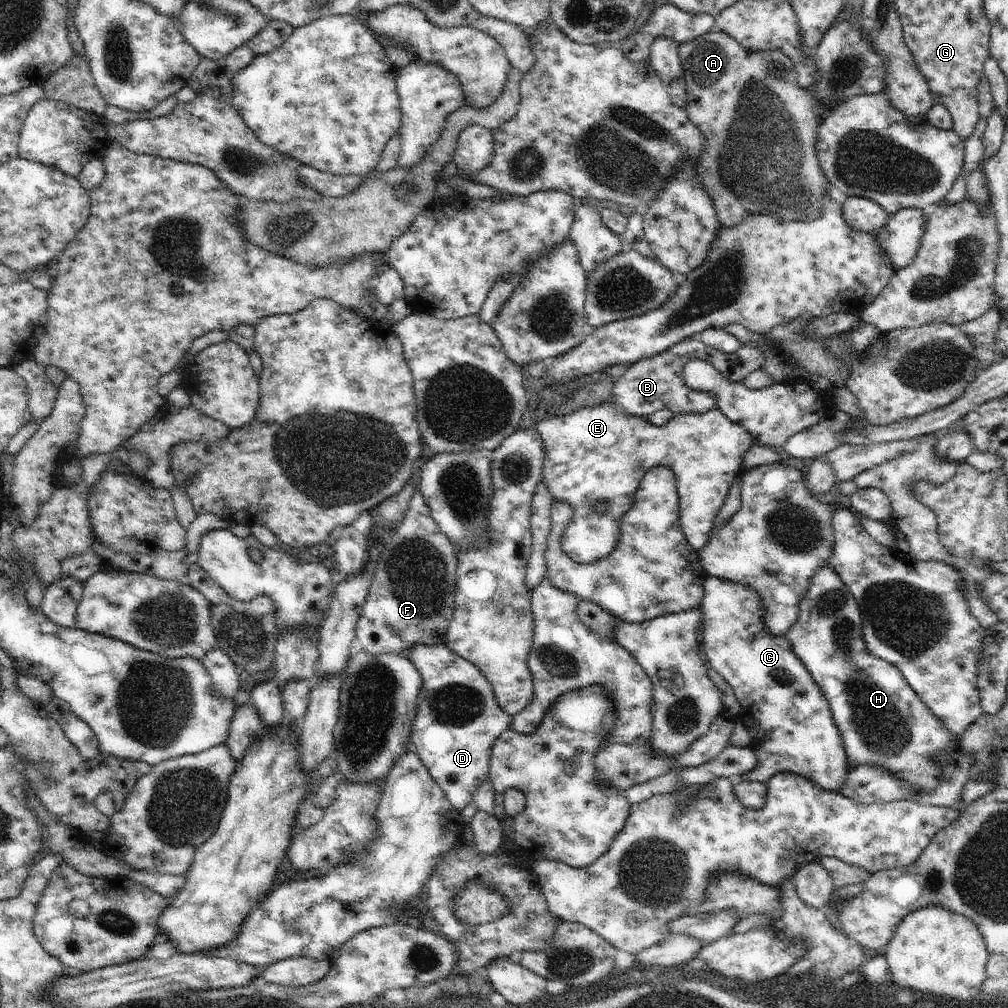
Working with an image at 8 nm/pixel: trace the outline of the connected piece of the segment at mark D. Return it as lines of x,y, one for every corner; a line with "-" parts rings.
440,642
437,645
412,645
406,652
407,659
412,662
416,667
416,670
422,675
423,683
421,684
420,694
417,698
418,706
417,711
413,720
413,725
410,731
409,742
411,749
420,757
420,760
424,763
426,770
430,773
430,776
438,783
438,786
442,787
442,790
446,793
448,800
452,803
452,806
456,810
462,811
466,808
466,805
473,800
475,792
478,787
489,778
489,766
491,759
492,747
494,746
495,740
504,732
508,727
511,726
513,717
508,713
505,713
500,705
496,702
496,697
493,693
493,688
484,673
469,660
466,660
462,655
453,653
444,642

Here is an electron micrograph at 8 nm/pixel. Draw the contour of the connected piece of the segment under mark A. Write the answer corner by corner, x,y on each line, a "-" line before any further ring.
716,29
678,47
683,68
682,78
685,80
686,86
687,117
698,130
701,130
702,136
705,138
701,153
697,156
698,168
701,171
701,183
703,184
703,189
707,190
713,200
719,223
724,228
729,229
730,227
738,226
738,223
744,221
749,215
754,214
769,215
778,219
779,225
782,225
780,224
781,221
784,223
790,221
806,222
806,220
818,219
823,212
823,203
829,192
830,184
817,159
815,149
817,141
816,127
821,122
819,117
838,104
840,98
836,98
834,102
822,102
822,98
818,96
815,88
808,90
800,88
793,62
783,52
779,50
751,51
750,49
745,49
741,43
736,42
731,36

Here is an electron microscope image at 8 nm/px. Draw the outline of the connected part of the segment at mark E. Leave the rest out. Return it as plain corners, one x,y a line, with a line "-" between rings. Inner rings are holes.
612,403
582,407
571,413
560,414
547,421
540,421
535,429
545,446
543,478
555,501
569,502
575,515
563,532
563,551
579,563
591,563
610,554
618,542
619,520
634,504
635,496
644,475
652,468
662,465
672,469
677,480
680,522
686,540
699,551
708,544
716,515
726,502
730,487
741,468
741,462
754,438
738,423
733,423
718,407
706,414
678,415
664,426
656,426
649,419
632,416
-
605,501
605,511
595,511
595,505

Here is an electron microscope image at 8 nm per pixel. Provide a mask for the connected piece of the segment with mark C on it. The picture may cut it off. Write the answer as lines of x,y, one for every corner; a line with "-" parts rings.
708,577
705,582
705,595
700,604
702,632
702,655
708,667
712,667
726,682
733,686
735,697
741,706
740,718
750,735
749,747
757,758
757,767
749,770
736,780
761,782
769,781
776,773
796,773
809,778
819,787
829,791
837,788
849,777
850,766
841,732
833,719
831,706
822,694
814,677
807,671
800,657
794,654
791,642
786,635
775,637
763,621
765,610
762,597
746,585

